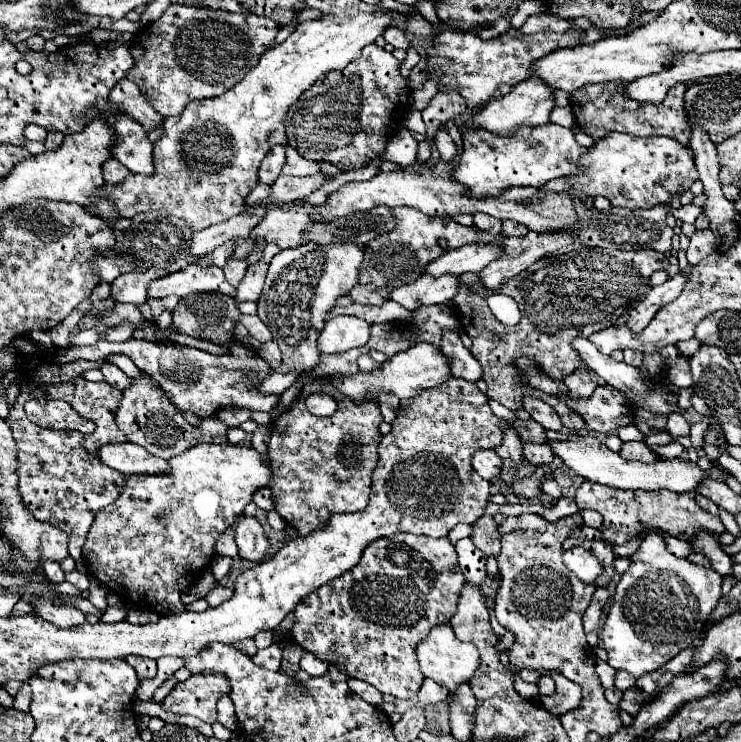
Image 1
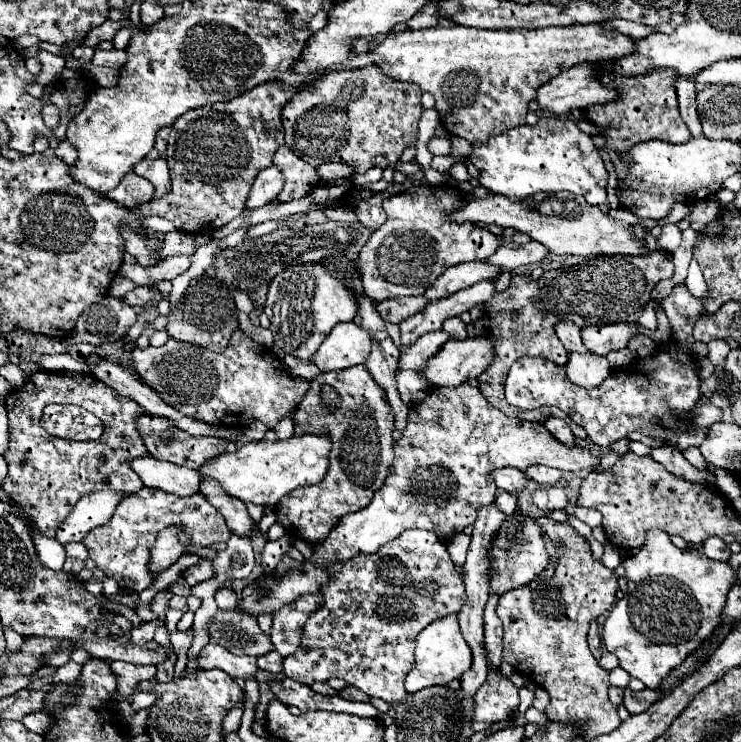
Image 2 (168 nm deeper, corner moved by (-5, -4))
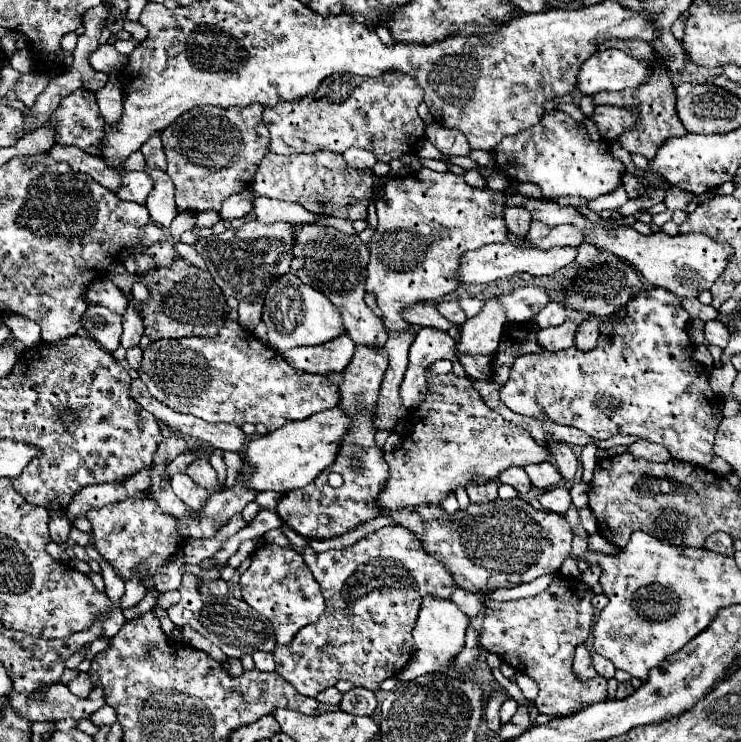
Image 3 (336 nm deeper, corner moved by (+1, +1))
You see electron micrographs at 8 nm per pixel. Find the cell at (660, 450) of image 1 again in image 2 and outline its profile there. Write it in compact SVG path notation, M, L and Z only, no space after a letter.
M689 448L689 450L685 450L683 456L685 456L695 468L699 468L699 470L709 470L709 464L705 462L705 458L701 456L701 452L699 452L697 448Z

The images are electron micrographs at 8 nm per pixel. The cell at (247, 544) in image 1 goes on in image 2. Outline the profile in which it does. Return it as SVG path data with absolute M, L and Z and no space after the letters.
M203 476L201 478L201 488L199 492L207 498L207 502L211 502L211 506L215 506L219 510L219 514L225 518L229 530L237 536L245 536L245 534L251 534L255 524L245 508L245 504L235 498L235 496L229 496L217 480L213 478L207 478Z

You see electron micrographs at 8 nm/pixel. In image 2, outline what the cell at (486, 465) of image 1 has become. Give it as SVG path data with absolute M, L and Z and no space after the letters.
M515 468L495 470L493 478L495 478L497 488L513 492L513 494L519 494L519 492L523 492L527 488L527 476L525 476L525 472L515 470Z

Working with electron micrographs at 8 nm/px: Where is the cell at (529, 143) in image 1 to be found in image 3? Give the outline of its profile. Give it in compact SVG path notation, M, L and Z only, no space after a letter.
M565 111L545 113L539 125L525 129L517 135L505 137L505 155L501 157L497 151L493 153L497 169L501 169L507 177L521 183L535 183L545 197L567 197L579 195L585 199L597 199L613 191L621 183L621 173L625 171L623 163L615 159L605 141L593 143L587 135L587 129L579 125Z

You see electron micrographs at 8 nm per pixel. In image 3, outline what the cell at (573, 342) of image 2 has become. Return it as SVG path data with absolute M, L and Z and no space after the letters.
M551 301L547 307L543 307L537 315L535 315L535 323L539 323L539 327L551 327L551 325L561 325L567 319L567 311L561 303Z

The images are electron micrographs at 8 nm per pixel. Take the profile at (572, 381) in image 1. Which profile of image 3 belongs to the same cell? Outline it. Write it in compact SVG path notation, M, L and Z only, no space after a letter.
M583 321L577 331L575 347L581 351L591 351L597 347L597 341L599 341L599 323L597 321Z

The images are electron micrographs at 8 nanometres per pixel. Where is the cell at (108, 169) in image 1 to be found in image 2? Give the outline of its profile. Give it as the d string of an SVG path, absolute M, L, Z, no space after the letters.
M129 172L117 188L113 188L107 196L123 206L141 206L153 200L153 186L145 178L137 176L135 172Z

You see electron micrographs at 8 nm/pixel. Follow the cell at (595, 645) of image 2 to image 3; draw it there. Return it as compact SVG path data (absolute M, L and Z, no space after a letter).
M585 643L577 645L577 653L575 653L573 669L575 669L575 673L579 675L579 679L583 679L583 681L597 675L597 671L595 671L593 665L591 665L591 653L589 653L589 649L587 649Z

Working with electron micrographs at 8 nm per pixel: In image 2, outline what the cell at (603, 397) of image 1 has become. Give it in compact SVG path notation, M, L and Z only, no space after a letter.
M659 342L655 354L651 354L647 358L635 358L627 368L613 370L595 388L583 388L583 386L573 384L567 378L565 368L553 364L551 360L523 356L517 362L513 362L513 366L509 370L509 376L505 380L505 398L511 406L521 408L521 410L535 410L541 406L557 406L575 424L585 428L589 440L601 448L607 448L609 444L625 438L629 432L641 432L645 436L651 436L655 440L661 440L663 444L675 446L677 450L685 452L687 448L693 448L693 446L699 448L707 436L707 428L699 428L691 422L691 412L695 410L695 404L699 402L699 396L701 396L699 384L701 384L701 378L697 374L695 356L689 350L683 350L675 342L669 342L669 344Z

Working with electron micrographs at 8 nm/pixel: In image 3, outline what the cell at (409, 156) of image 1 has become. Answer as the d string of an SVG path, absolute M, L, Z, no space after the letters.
M431 123L425 127L425 139L445 155L469 155L469 143L461 131Z

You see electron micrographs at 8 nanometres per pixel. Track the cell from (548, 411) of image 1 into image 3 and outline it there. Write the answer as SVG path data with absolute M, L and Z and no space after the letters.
M549 441L549 451L553 453L563 479L573 479L577 471L577 457L569 445L561 445L561 441Z

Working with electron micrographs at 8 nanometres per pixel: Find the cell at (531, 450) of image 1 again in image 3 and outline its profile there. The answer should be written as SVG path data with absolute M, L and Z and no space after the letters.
M537 463L537 465L525 465L525 471L533 483L533 487L555 487L561 481L561 475L557 473L557 467L551 463Z

